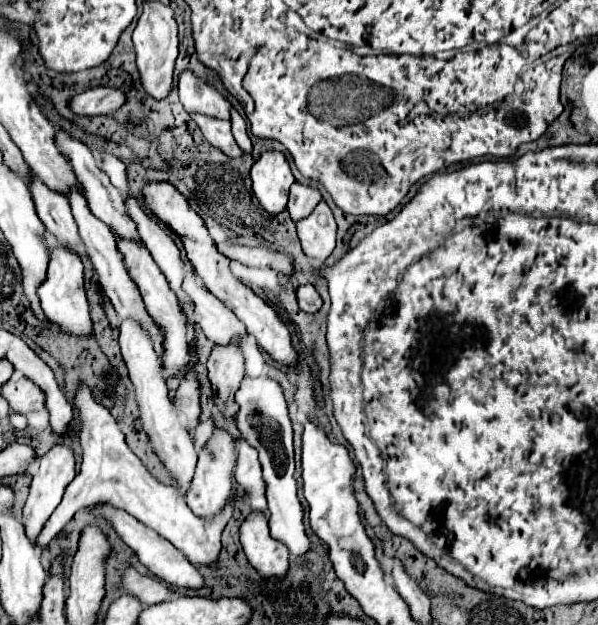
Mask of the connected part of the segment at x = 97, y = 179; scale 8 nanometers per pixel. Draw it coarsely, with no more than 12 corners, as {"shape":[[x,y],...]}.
{"shape":[[56,130],[92,214],[122,240],[140,240],[124,198],[88,146]]}

